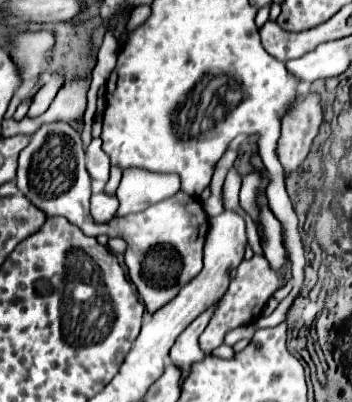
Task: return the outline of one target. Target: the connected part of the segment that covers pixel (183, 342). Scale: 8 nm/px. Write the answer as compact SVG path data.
M212 306L212 308L206 310L206 312L202 312L202 316L198 316L198 318L178 336L176 344L174 344L172 350L170 350L170 358L172 358L174 366L180 368L180 372L182 372L180 384L182 384L182 382L186 380L186 376L190 374L190 364L192 364L192 362L198 362L198 360L202 360L202 358L206 356L206 354L200 350L200 346L198 346L198 336L204 332L204 328L206 328L206 324L208 324L214 308L216 308L216 306Z

